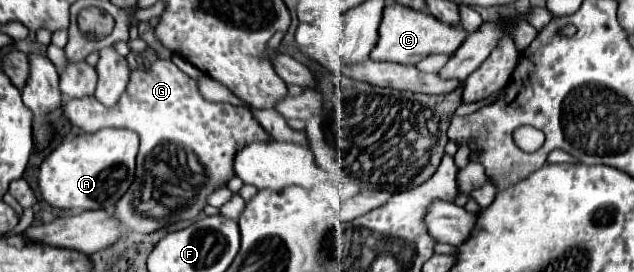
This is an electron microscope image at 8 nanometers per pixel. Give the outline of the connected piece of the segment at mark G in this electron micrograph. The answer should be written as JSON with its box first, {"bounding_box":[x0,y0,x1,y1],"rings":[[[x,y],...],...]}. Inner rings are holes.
{"bounding_box":[61,60,269,234],"rings":[[[157,60],[149,66],[147,72],[133,70],[131,80],[123,96],[113,108],[105,108],[93,96],[81,100],[67,100],[61,106],[61,116],[73,126],[81,128],[87,134],[99,132],[101,128],[127,128],[139,134],[139,154],[137,154],[137,174],[131,188],[115,206],[115,216],[127,230],[135,230],[141,234],[151,234],[171,222],[195,220],[197,214],[207,204],[205,198],[227,184],[233,172],[233,156],[243,144],[251,140],[269,140],[269,134],[253,120],[249,108],[209,102],[201,96],[199,86],[187,74],[183,74],[171,60]]]}

